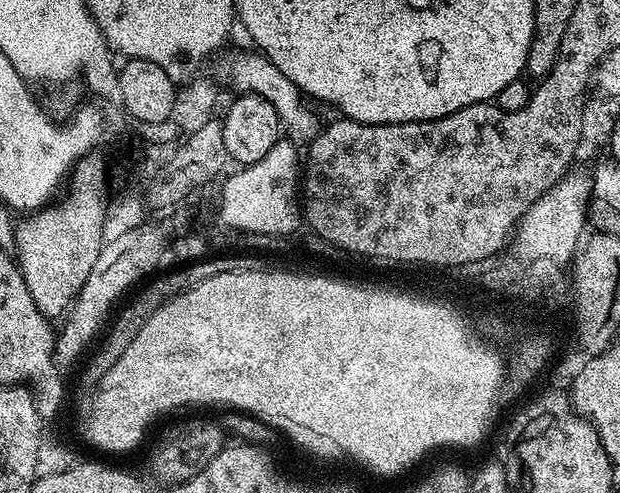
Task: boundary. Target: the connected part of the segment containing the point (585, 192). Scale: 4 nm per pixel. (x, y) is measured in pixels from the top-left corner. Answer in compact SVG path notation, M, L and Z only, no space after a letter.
M568 171L548 190L534 206L526 212L513 233L520 257L546 258L559 257L566 265L572 263L581 241L584 239L583 228L588 227L587 208L592 200L592 177L586 172Z

